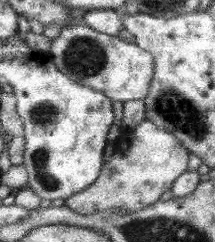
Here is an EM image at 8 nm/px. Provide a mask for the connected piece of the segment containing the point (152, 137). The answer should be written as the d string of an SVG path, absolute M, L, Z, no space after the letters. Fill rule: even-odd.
M144 119L132 130L123 129L116 139L116 150L99 172L98 179L84 191L70 196L65 206L80 215L120 209L136 212L152 205L170 191L174 181L187 172L189 150L167 130Z

